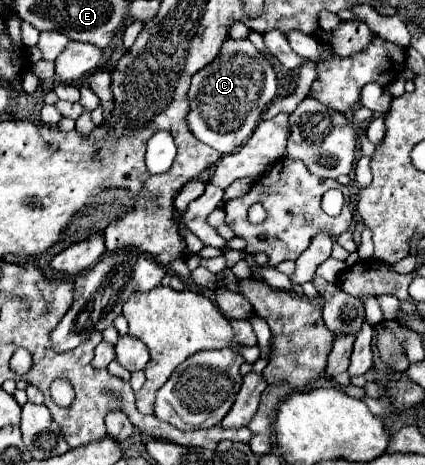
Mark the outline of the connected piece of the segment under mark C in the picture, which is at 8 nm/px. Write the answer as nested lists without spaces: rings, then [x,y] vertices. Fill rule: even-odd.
[[[247,38],[245,40],[225,40],[217,58],[201,68],[189,88],[189,112],[187,126],[191,134],[219,150],[221,154],[231,154],[241,148],[247,138],[251,138],[255,126],[261,122],[261,114],[273,102],[277,94],[277,74],[269,58],[259,52]]]

